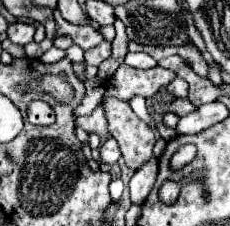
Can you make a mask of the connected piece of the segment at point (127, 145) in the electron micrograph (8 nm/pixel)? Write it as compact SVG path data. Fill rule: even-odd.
M107 97L101 103L109 123L109 133L117 139L125 163L131 169L139 169L153 157L155 135L151 127L133 113L127 101Z

